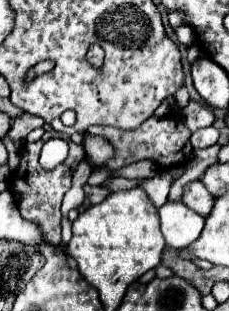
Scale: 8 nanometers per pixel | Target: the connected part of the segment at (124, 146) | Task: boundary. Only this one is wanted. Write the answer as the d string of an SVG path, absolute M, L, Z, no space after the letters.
M150 117L148 121L144 121L138 129L118 129L118 127L106 127L106 125L94 125L88 129L88 133L92 135L102 135L106 137L114 147L116 147L116 155L114 159L110 159L106 163L106 167L110 169L118 169L118 167L124 167L128 163L136 163L136 161L142 161L142 159L154 159L158 163L162 163L162 167L170 167L174 159L174 155L178 155L188 139L190 139L190 131L188 127L182 123L180 117Z

